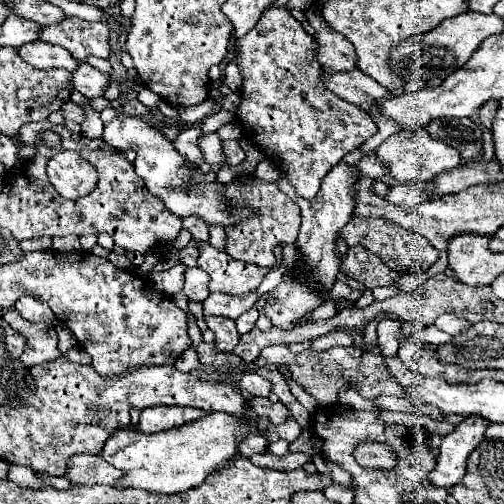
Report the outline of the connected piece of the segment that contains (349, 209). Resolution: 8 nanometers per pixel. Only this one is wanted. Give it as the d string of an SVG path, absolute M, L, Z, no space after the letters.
M336 164L324 180L320 194L312 200L298 198L296 190L286 182L286 178L280 178L276 184L282 192L286 192L302 210L304 222L300 226L300 236L298 236L298 252L300 252L300 266L294 268L294 272L288 272L282 276L282 282L268 292L270 298L264 302L264 314L270 318L272 326L282 328L282 330L292 330L304 322L310 322L310 312L324 304L324 294L332 284L336 282L336 274L340 268L342 258L336 252L336 236L342 230L342 226L350 220L356 200L354 200L354 188L358 182L358 170L352 164Z

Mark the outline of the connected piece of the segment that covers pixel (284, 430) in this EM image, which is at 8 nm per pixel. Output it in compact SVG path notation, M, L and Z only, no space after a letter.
M290 417L282 425L276 426L275 431L278 433L281 439L285 439L288 442L292 443L301 434L302 428L294 418Z

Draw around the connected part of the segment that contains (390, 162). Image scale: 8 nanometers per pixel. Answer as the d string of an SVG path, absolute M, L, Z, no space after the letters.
M416 130L416 132L398 132L394 136L390 136L388 140L384 140L376 154L382 158L382 162L388 166L390 176L398 182L430 182L436 174L444 172L444 170L452 170L454 166L462 164L462 158L458 154L458 150L454 150L452 146L446 146L440 140L430 138L428 130Z

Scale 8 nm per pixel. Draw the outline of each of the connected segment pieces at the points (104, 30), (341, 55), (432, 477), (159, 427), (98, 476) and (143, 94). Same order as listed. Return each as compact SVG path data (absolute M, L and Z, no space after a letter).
M68 16L56 26L44 26L40 40L64 46L78 62L84 62L88 56L108 58L110 54L108 26L104 22L86 22Z
M323 18L316 26L316 42L320 44L318 60L328 70L350 72L356 68L356 52L352 42L348 42L348 38L332 30Z
M470 416L456 426L454 432L444 436L440 456L436 458L434 470L426 476L432 486L452 488L462 482L466 474L466 458L484 440L488 422L480 416Z
M154 406L154 408L144 408L140 412L140 422L138 430L144 434L150 432L162 432L170 428L178 428L184 424L190 424L198 418L206 416L206 412L198 408L182 408L182 406Z
M76 454L74 458L70 458L64 478L68 478L72 484L78 486L94 486L94 484L116 486L120 474L118 470L114 470L114 466L108 466L108 462L102 460L102 456Z
M143 87L142 90L138 93L137 99L144 105L151 108L156 107L157 103L161 100L160 96L146 87Z

